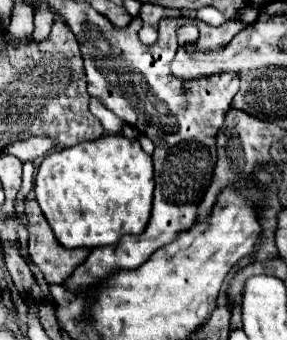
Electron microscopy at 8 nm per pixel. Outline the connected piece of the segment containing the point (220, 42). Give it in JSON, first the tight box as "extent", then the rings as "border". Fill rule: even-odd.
{"extent":[192,19,242,51],"border":[[[192,19],[192,23],[198,25],[200,29],[200,37],[198,37],[200,51],[222,51],[234,39],[234,35],[242,29],[242,25],[234,19],[226,21],[220,27],[210,27],[198,19]]]}

